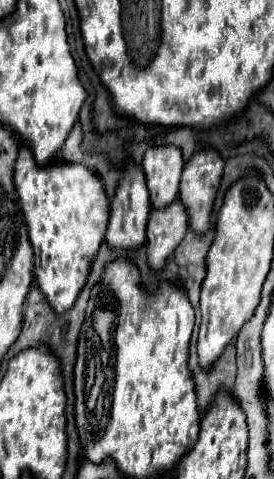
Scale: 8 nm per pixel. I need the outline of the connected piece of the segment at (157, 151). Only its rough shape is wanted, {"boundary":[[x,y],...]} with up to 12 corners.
{"boundary":[[150,147],[142,169],[154,209],[178,199],[178,147]]}

